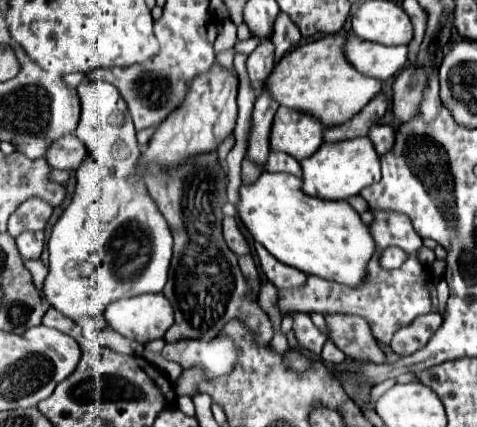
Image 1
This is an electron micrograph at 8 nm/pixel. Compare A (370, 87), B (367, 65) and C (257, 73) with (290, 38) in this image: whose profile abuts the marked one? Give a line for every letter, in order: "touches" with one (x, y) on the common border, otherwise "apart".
A: touches (284, 55)
B: apart
C: touches (273, 51)

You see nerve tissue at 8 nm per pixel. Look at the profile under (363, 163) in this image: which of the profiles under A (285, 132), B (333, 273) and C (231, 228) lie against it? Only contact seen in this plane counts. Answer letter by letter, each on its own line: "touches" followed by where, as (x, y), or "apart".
A: touches (311, 153)
B: touches (316, 196)
C: apart

